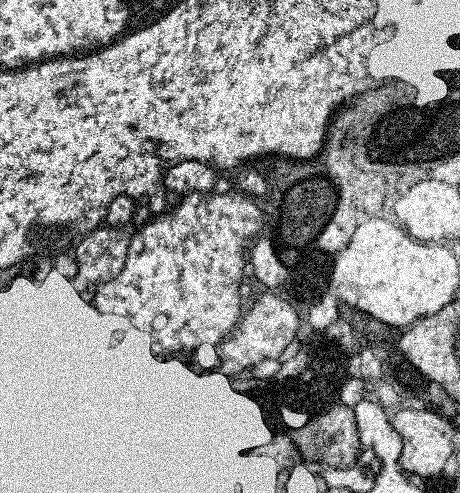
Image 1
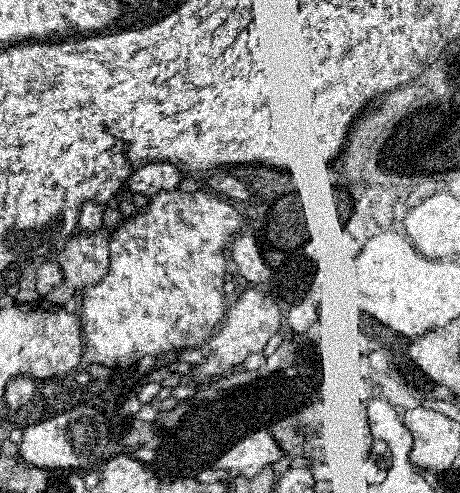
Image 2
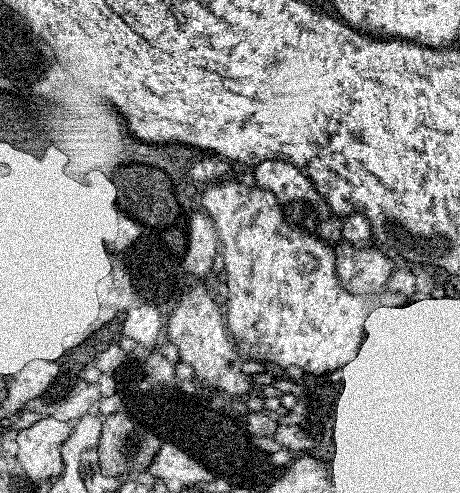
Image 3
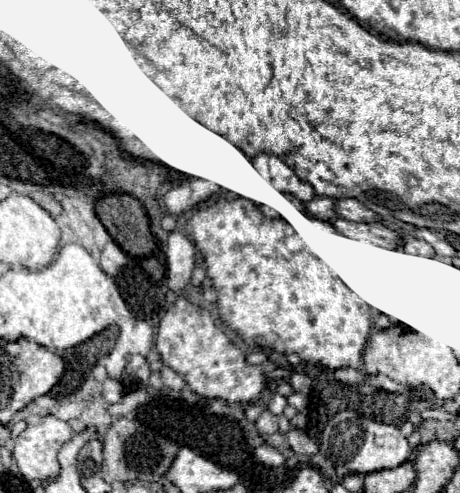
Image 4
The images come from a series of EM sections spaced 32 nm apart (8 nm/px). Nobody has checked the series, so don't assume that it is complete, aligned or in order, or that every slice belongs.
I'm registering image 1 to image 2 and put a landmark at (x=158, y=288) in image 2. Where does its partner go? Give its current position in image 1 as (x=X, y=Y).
(x=169, y=289)

